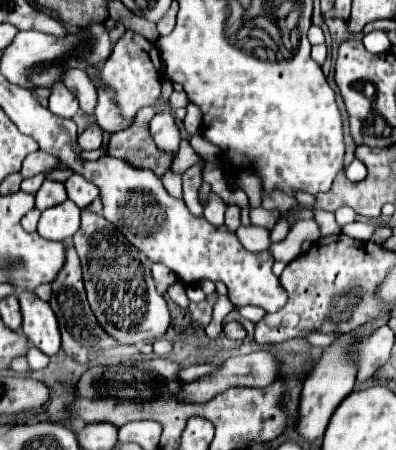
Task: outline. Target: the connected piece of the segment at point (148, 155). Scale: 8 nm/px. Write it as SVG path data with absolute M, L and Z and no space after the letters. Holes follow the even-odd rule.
M155 106L142 108L135 116L131 134L129 134L129 130L111 134L107 156L121 158L121 160L129 162L133 168L153 170L155 176L161 178L171 164L171 154L163 154L161 150L157 150L157 146L153 142L149 142L147 124L156 113ZM123 134L125 134L125 140L123 140Z

